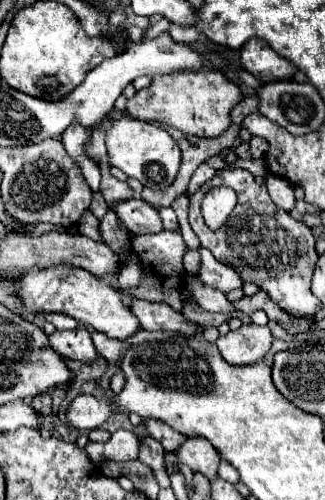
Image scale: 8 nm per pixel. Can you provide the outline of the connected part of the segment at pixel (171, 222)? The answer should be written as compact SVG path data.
M170 207L160 209L160 217L162 217L162 221L164 221L164 229L168 229L168 231L178 231L178 229L180 229L178 219L176 219L176 213L174 213Z

